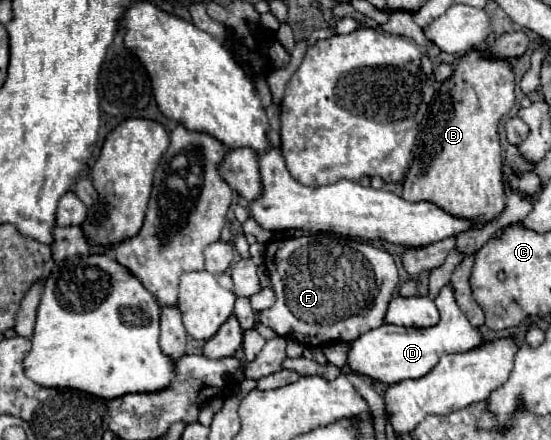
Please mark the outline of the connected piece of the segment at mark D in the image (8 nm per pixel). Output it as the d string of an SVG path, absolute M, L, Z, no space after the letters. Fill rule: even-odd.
M435 300L441 310L441 322L431 328L405 328L383 324L375 330L365 332L361 338L351 342L351 352L347 364L351 370L381 380L385 384L397 384L407 378L425 376L443 354L451 352L467 352L485 342L483 334L469 324L459 306L451 306L451 300Z

